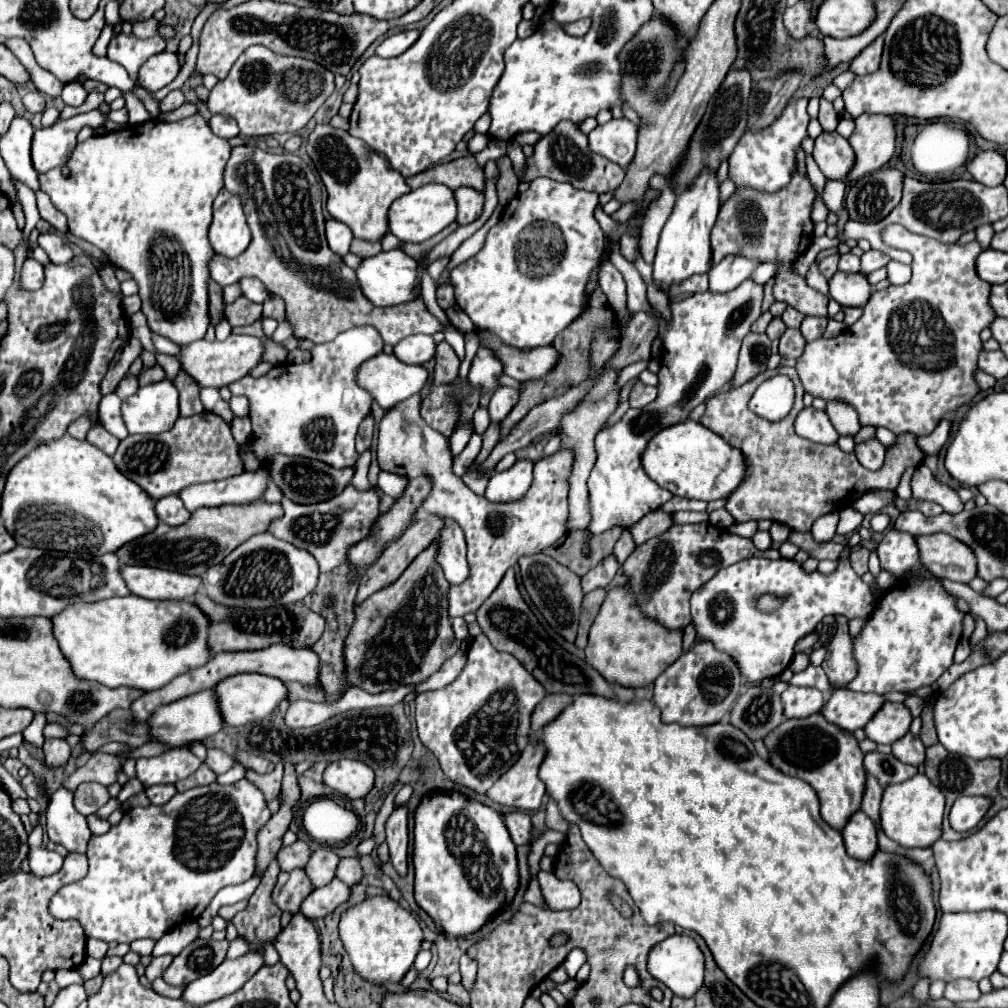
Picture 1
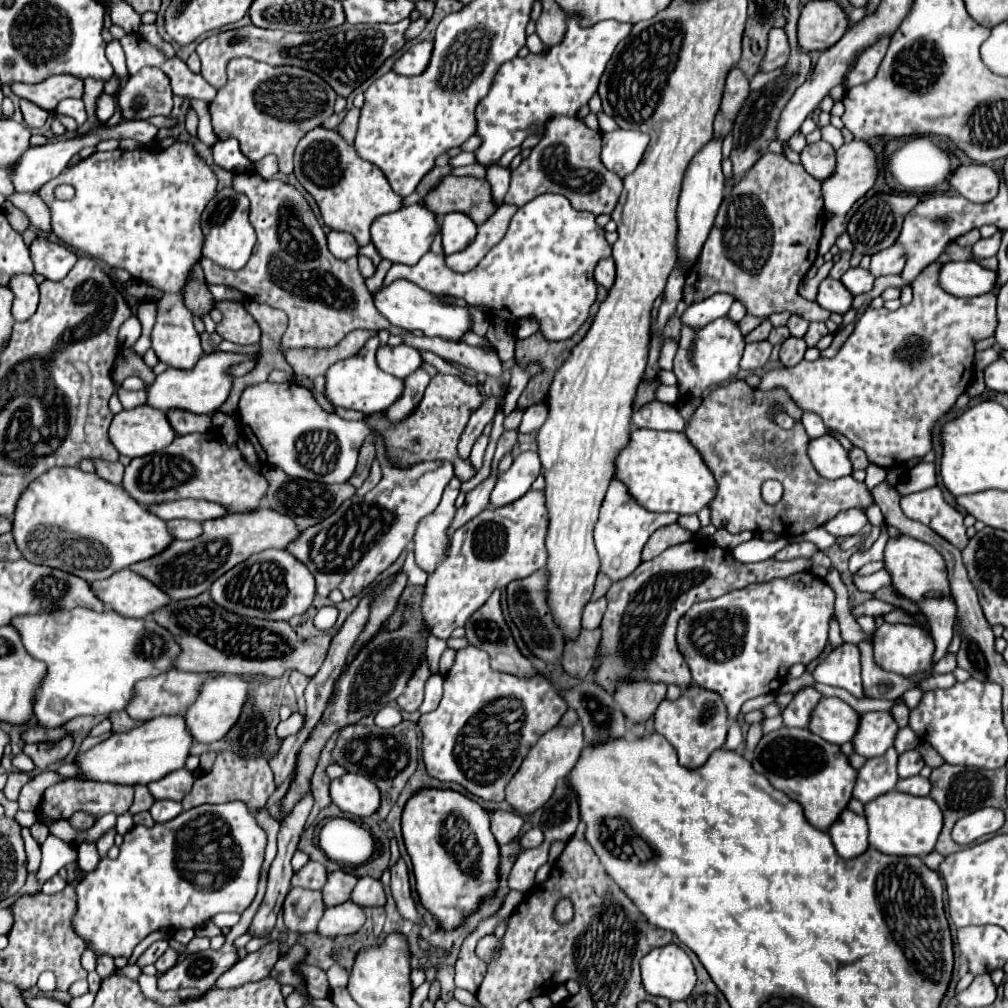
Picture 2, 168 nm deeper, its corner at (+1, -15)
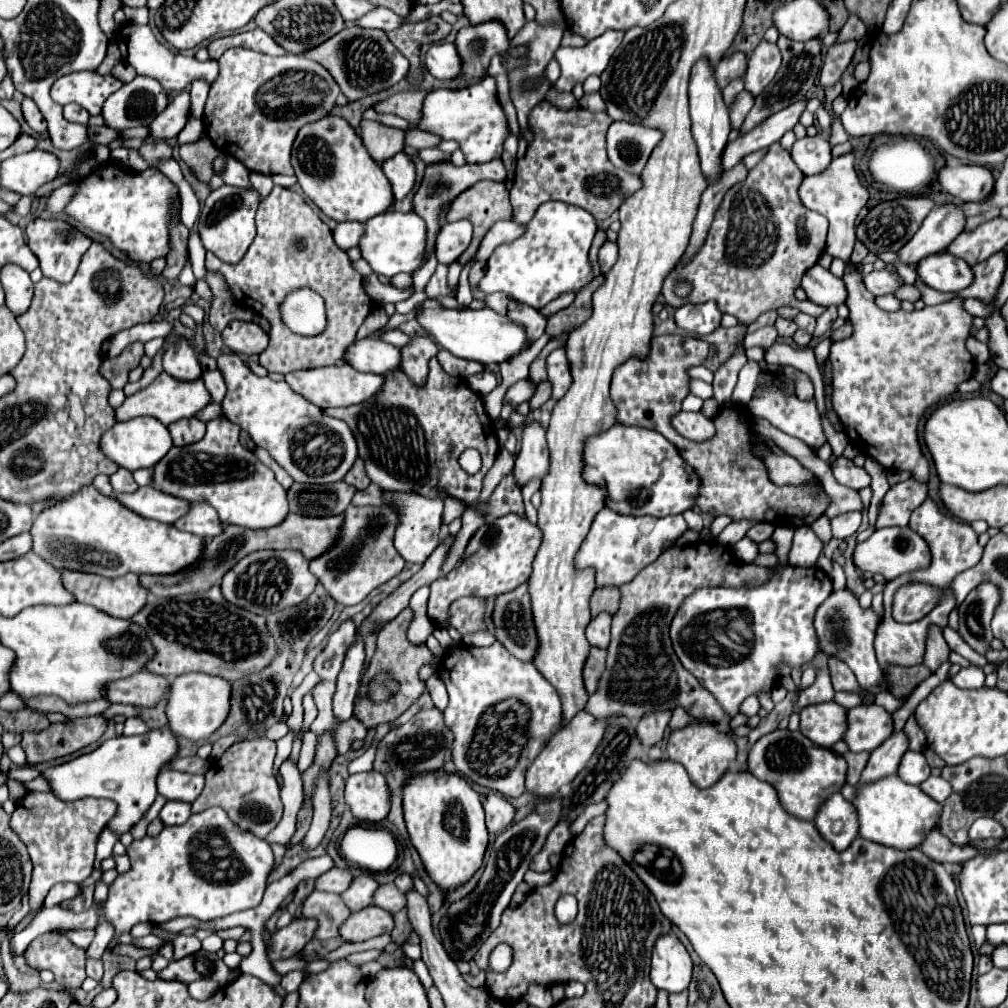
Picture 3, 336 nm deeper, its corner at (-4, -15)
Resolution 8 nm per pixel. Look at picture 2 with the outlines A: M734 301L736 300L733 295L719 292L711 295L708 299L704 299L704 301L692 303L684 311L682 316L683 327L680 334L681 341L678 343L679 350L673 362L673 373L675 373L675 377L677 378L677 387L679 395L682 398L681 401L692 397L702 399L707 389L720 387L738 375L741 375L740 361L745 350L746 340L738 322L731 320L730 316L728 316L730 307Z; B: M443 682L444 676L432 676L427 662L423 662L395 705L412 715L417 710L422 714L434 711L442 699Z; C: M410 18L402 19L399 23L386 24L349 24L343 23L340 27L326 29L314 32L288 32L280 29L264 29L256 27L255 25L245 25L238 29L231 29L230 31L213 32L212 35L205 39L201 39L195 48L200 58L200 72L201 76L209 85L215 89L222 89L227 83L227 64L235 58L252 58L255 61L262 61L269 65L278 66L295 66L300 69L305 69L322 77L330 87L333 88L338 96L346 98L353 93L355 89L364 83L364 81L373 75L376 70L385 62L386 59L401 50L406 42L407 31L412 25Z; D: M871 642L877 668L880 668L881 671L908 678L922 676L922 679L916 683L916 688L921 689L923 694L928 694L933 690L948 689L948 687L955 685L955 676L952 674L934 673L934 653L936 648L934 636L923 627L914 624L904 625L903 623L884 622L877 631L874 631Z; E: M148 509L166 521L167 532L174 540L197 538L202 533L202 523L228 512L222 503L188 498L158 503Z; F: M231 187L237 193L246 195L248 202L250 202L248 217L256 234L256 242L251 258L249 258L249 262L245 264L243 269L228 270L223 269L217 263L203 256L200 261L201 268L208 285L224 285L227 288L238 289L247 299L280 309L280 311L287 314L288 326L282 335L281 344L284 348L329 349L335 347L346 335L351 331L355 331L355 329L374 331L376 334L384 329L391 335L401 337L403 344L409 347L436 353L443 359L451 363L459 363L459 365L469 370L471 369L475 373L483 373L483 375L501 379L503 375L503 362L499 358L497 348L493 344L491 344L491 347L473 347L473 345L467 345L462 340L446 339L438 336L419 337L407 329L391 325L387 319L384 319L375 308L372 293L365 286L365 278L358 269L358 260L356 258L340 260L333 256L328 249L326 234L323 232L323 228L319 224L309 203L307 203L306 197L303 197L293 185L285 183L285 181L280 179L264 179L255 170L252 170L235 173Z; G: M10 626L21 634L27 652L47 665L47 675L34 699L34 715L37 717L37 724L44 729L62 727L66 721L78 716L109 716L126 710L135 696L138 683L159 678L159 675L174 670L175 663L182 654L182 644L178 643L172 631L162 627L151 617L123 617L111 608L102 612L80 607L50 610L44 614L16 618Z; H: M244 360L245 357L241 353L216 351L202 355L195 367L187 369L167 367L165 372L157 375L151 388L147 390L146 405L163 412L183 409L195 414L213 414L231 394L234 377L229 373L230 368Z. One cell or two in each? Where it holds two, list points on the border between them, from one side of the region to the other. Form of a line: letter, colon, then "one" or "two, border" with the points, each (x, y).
A: two, border (727, 315), (715, 318), (698, 327), (683, 324)
B: two, border (431, 675), (423, 687), (423, 699), (418, 709)
C: one
D: one
E: two, border (166, 521), (171, 518), (182, 517), (201, 523)
F: one
G: one
H: one

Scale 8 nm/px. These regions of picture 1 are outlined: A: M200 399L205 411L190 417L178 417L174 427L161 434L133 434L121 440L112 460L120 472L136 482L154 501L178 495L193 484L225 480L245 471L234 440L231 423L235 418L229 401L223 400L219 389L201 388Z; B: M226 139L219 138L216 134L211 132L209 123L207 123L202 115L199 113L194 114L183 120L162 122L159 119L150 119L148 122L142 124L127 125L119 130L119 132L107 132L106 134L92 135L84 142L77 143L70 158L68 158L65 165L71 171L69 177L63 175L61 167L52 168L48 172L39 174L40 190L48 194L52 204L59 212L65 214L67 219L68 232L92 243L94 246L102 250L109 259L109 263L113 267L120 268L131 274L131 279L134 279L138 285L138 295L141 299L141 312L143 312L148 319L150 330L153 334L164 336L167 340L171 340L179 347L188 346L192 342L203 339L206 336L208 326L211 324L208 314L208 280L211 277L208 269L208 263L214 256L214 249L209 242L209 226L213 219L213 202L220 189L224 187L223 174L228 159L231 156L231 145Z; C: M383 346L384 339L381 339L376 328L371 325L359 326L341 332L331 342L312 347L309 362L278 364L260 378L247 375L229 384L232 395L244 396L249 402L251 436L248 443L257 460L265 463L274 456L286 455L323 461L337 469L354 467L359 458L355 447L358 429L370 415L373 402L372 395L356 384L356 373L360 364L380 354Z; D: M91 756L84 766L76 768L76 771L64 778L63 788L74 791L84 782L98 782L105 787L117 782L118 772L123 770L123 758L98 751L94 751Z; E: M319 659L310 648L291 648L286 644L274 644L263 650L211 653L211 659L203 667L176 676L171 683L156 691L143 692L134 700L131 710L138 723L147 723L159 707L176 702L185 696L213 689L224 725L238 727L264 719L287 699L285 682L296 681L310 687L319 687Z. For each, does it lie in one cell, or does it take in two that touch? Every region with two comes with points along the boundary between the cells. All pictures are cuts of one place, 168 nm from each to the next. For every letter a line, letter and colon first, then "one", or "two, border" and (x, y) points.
A: two, border (205, 411), (209, 410), (218, 414), (230, 425)
B: one
C: one
D: one
E: two, border (284, 682), (271, 675), (243, 672), (224, 677), (213, 688)

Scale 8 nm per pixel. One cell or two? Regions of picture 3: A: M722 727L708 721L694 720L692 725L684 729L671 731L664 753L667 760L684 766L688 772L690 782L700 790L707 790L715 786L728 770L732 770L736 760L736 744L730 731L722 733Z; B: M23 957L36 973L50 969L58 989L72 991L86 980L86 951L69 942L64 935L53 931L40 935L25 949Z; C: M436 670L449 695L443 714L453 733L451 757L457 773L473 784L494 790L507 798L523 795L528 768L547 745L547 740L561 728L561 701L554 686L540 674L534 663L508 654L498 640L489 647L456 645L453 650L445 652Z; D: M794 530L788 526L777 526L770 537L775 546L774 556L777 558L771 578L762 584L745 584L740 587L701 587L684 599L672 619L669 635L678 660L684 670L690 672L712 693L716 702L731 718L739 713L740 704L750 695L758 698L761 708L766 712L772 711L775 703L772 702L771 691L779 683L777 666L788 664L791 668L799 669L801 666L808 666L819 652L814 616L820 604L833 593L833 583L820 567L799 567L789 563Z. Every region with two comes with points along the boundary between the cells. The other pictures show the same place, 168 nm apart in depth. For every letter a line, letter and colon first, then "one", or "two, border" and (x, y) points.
A: one
B: one
C: one
D: one

